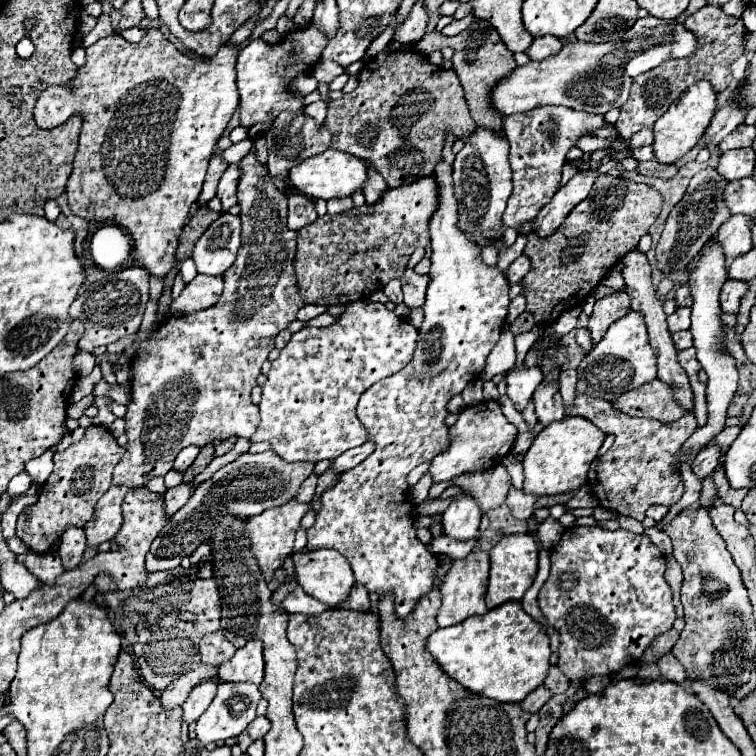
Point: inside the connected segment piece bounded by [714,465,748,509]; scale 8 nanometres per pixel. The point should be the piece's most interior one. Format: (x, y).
(733, 497)

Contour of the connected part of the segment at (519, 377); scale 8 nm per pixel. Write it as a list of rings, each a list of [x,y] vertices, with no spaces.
[[[516,365],[506,373],[506,385],[508,385],[508,397],[514,403],[518,411],[526,407],[532,393],[542,381],[542,369],[540,367],[526,367]]]

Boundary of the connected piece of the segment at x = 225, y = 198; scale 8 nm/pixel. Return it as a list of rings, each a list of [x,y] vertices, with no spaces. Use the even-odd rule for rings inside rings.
[[[230,165],[218,183],[216,197],[222,201],[222,211],[228,211],[236,205],[236,189],[240,183],[240,165]]]

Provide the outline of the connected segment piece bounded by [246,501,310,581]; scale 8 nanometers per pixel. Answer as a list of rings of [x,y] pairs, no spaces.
[[[288,501],[286,505],[266,509],[264,513],[248,519],[248,523],[246,523],[246,535],[252,539],[252,551],[258,557],[258,563],[260,563],[260,569],[262,569],[262,575],[264,575],[266,581],[270,581],[272,575],[274,575],[274,571],[278,567],[282,567],[284,559],[294,553],[294,533],[300,529],[300,521],[302,521],[302,517],[308,511],[310,511],[308,503]]]

